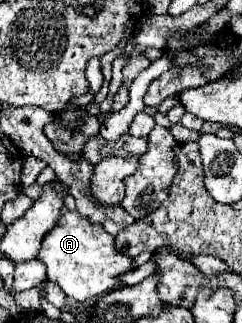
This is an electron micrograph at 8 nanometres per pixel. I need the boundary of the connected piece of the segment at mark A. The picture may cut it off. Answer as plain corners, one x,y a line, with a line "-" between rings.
62,207
54,229
48,231
42,239
38,259
46,265
46,279
56,283
66,293
66,297
76,301
86,301
110,293
116,287
118,277
132,271
134,263
130,257
120,255
114,249
114,237
106,233
102,225
90,223
78,211
68,211
66,207

